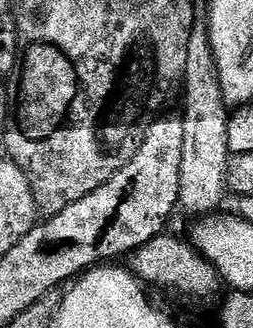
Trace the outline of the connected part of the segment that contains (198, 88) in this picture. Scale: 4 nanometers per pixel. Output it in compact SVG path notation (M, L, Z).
M198 83L191 89L190 95L198 106L198 119L202 124L193 128L192 142L188 147L188 154L182 171L182 189L180 207L184 212L191 211L194 217L205 217L217 212L218 207L226 199L230 170L232 168L232 152L230 150L230 128L227 116L222 116L218 108L220 91L217 86L210 83Z

